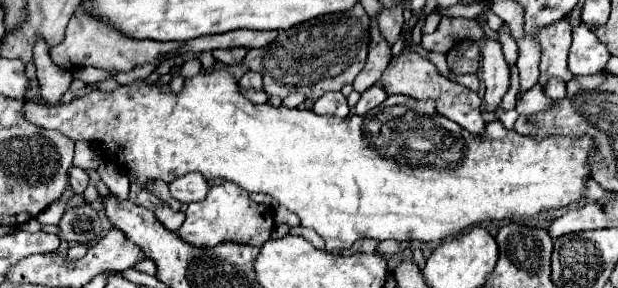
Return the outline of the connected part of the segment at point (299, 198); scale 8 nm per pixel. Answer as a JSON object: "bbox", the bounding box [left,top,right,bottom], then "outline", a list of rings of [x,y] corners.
{"bbox":[25,69,595,253],"outline":[[[215,69],[211,73],[199,73],[191,79],[185,79],[185,89],[183,93],[175,95],[169,91],[169,87],[159,85],[147,85],[143,81],[137,81],[135,85],[127,85],[127,87],[119,87],[115,91],[93,91],[93,95],[83,95],[79,99],[73,99],[67,105],[55,105],[55,107],[47,107],[47,105],[39,105],[33,101],[25,103],[25,119],[31,121],[37,127],[45,127],[45,129],[57,129],[61,131],[65,137],[73,139],[73,141],[99,141],[107,147],[111,147],[111,157],[115,161],[119,161],[119,165],[133,177],[139,179],[139,183],[145,183],[149,179],[161,179],[165,183],[171,183],[173,179],[191,173],[191,171],[199,171],[203,173],[205,179],[215,179],[215,177],[225,177],[227,181],[237,183],[241,189],[245,191],[257,191],[257,193],[267,193],[273,199],[279,201],[279,205],[287,207],[289,211],[293,211],[299,219],[303,227],[311,227],[315,229],[327,243],[327,251],[335,253],[339,249],[349,249],[355,241],[359,239],[397,239],[397,241],[443,241],[451,235],[459,235],[463,229],[481,223],[481,221],[497,221],[497,219],[507,219],[507,217],[535,217],[543,211],[551,211],[551,209],[565,209],[571,203],[579,203],[583,201],[583,191],[587,181],[591,179],[591,155],[593,155],[593,147],[595,141],[589,135],[581,135],[581,137],[571,137],[571,135],[547,135],[543,139],[537,139],[533,135],[519,135],[515,131],[507,131],[503,127],[499,127],[499,121],[491,121],[485,125],[485,131],[481,135],[471,135],[469,131],[465,131],[463,127],[459,127],[457,123],[453,123],[447,117],[441,117],[435,113],[433,103],[421,103],[415,99],[409,99],[407,95],[389,95],[379,107],[375,107],[373,111],[369,111],[369,115],[349,115],[345,119],[339,117],[329,117],[329,115],[317,115],[309,109],[289,109],[289,107],[271,107],[269,103],[263,105],[253,105],[249,99],[245,99],[239,93],[239,87],[235,83],[235,77],[225,71],[225,69]]]}

